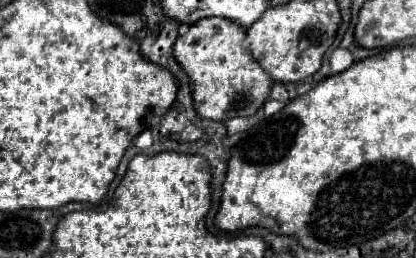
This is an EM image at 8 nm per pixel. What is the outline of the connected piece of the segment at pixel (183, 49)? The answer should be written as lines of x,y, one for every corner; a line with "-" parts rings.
205,18
205,20
199,20
197,24
193,24
173,44
173,56
175,56
177,64
185,70
185,74
193,86
191,96
193,96
195,112
199,118
223,122
223,120
229,120
235,116
253,116
259,110
259,106
263,106
263,102
269,98
271,80
263,72
263,68
255,60
251,60
251,56
247,56
243,52
243,38
245,38
245,30
235,28
235,24
229,24
229,20

